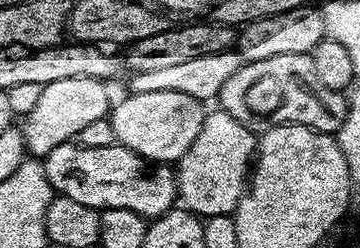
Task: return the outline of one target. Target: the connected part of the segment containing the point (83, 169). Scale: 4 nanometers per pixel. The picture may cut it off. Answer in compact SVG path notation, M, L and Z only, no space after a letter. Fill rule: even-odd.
M66 143L46 154L42 163L51 189L57 195L66 195L99 210L126 208L144 219L153 220L173 209L178 198L176 176L167 165L149 163L118 143L105 148Z

